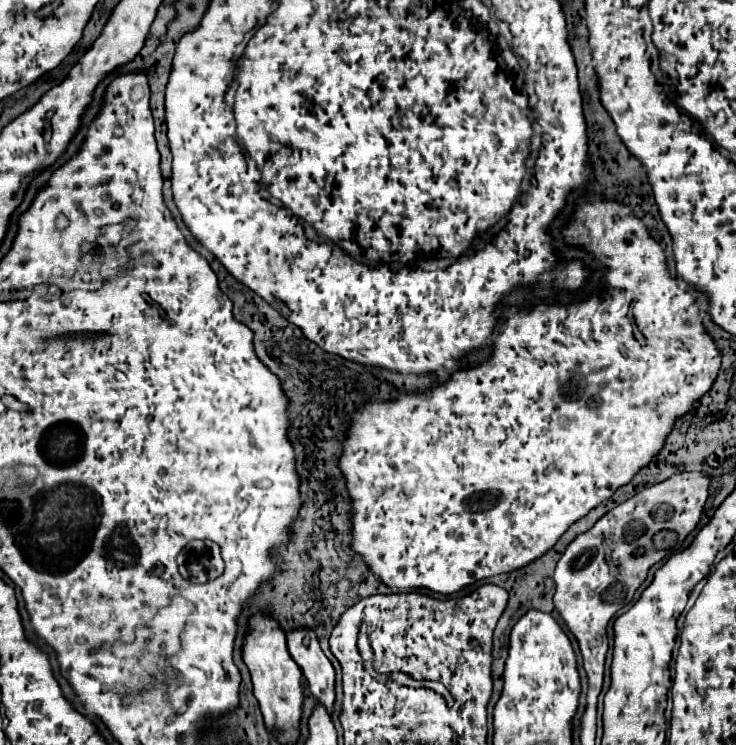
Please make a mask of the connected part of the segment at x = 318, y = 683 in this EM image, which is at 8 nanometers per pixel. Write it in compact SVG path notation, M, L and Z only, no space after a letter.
M300 629L300 633L288 633L286 637L288 637L288 651L302 669L314 699L322 707L326 707L328 713L332 713L336 701L334 667L328 661L328 657L322 653L316 641L316 633L308 633L308 629Z

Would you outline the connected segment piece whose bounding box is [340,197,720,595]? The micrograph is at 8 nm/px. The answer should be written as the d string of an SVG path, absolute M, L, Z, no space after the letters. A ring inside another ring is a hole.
M590 197L580 201L566 229L566 239L572 245L584 245L592 249L592 253L600 257L602 263L608 267L608 273L604 275L604 285L608 287L608 293L604 295L604 299L592 297L574 305L536 305L530 311L510 315L506 327L494 341L494 355L490 361L466 371L456 371L448 383L428 393L404 395L398 401L390 403L372 401L364 409L360 409L360 413L356 413L356 421L352 423L340 459L340 469L344 469L348 491L356 509L352 549L364 557L372 573L378 575L388 587L398 587L402 591L426 587L430 591L450 595L478 579L486 579L504 571L514 571L538 559L550 547L554 547L558 537L574 521L584 517L604 499L612 497L612 493L620 485L628 483L640 467L648 465L650 459L662 449L664 439L670 433L674 421L682 417L686 409L692 407L692 403L712 387L720 369L720 351L710 339L710 335L704 331L694 295L680 291L672 281L666 269L667 258L673 254L672 241L669 233L663 237L669 237L669 240L663 238L665 246L658 245L658 241L650 237L642 221L636 219L632 211L624 205L614 205L610 201L604 201L602 197ZM630 305L632 309L638 309L638 305L642 309L642 319L636 319L636 323L638 327L642 323L642 329L646 329L644 345L640 345L632 333L632 323L628 317Z

